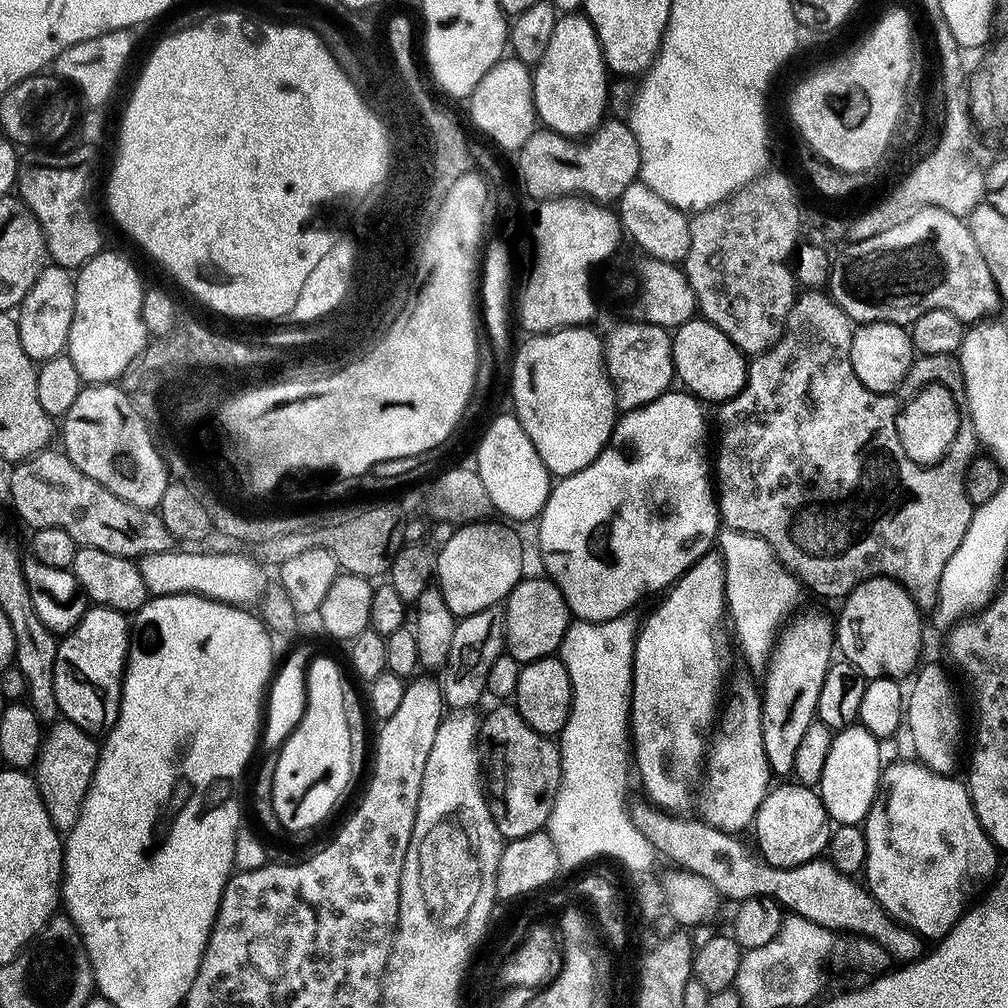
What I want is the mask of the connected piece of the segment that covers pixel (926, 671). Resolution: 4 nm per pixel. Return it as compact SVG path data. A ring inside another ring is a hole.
M928 664L915 673L916 681L906 692L906 732L912 735L912 744L920 751L919 763L934 772L955 773L956 751L960 748L960 708L956 705L956 692L952 689L952 680L936 664Z

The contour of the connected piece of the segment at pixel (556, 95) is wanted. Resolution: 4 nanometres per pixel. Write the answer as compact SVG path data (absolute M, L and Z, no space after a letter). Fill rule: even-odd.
M564 14L557 19L546 54L534 65L532 93L537 121L547 131L583 138L606 119L610 73L594 26L583 14Z

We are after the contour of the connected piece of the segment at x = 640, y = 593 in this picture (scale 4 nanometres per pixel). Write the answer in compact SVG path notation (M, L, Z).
M669 390L662 393L656 400L642 405L632 411L625 411L616 421L616 428L612 431L612 438L607 448L603 448L582 470L574 474L557 479L552 486L548 501L538 517L540 524L540 560L544 563L547 579L560 587L564 601L568 604L568 611L573 617L581 620L613 620L615 616L625 615L639 602L643 596L651 592L663 593L665 589L676 583L692 565L697 564L706 553L713 551L718 540L718 533L722 528L720 509L717 497L714 495L714 480L710 475L710 452L704 449L704 408L697 397L687 391Z

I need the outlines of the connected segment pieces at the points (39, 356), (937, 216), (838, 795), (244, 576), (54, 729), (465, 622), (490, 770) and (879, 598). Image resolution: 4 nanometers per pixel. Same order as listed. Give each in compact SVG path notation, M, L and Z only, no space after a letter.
M59 266L45 267L20 303L16 321L18 334L22 338L22 350L26 350L32 360L43 362L61 355L67 349L75 301L76 282L73 273Z
M924 208L918 214L906 218L906 222L898 222L898 226L890 226L890 230L876 234L874 238L855 241L851 246L853 248L841 262L840 268L831 269L830 295L857 325L873 324L877 320L910 326L922 318L922 314L930 314L930 310L950 310L954 318L971 326L995 317L996 311L1002 307L1000 291L990 276L990 266L986 266L982 250L972 243L972 232L967 223L946 210Z
M859 722L837 731L832 737L830 755L826 757L826 767L818 791L833 822L840 826L860 826L872 809L876 793L880 791L881 741L867 732Z
M169 550L139 557L138 565L142 582L146 582L149 597L177 596L190 592L207 600L219 600L222 604L252 606L266 590L265 565L259 559L251 560L240 552L176 552Z
M60 718L47 725L34 765L34 779L46 812L50 814L50 822L54 822L57 832L67 834L78 822L99 757L97 737L74 726L74 722Z
M503 607L483 608L469 616L459 617L454 626L454 638L450 641L450 654L446 654L446 662L438 676L440 692L444 695L445 705L452 710L470 710L480 699L485 699L490 666L494 666L496 659L505 655L505 652Z
M500 702L495 705L497 708L489 714L488 717L483 717L482 723L480 725L480 736L488 743L488 752L486 748L486 780L489 785L493 784L498 791L504 796L492 796L488 801L490 810L492 811L492 817L494 822L498 826L500 835L504 837L505 841L516 840L520 838L526 838L527 835L534 834L535 832L541 831L547 825L550 814L552 813L552 807L556 801L556 795L560 789L560 745L551 736L543 736L538 730L534 730L531 726L520 717L519 712L516 711L515 707L508 702Z
M871 576L849 596L843 597L840 606L840 617L834 620L834 644L839 655L861 675L868 680L883 676L904 678L908 671L911 673L917 667L922 612L898 581L885 576Z

